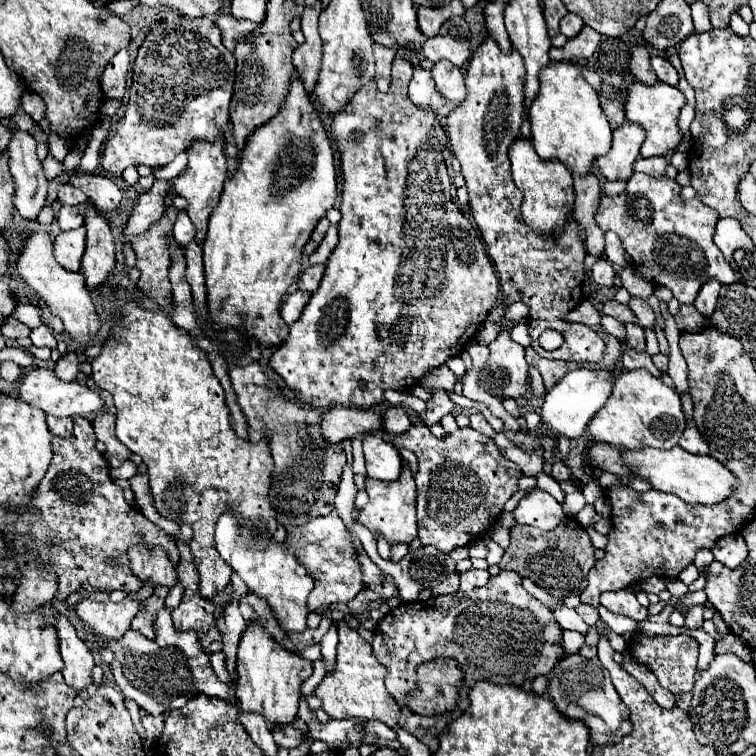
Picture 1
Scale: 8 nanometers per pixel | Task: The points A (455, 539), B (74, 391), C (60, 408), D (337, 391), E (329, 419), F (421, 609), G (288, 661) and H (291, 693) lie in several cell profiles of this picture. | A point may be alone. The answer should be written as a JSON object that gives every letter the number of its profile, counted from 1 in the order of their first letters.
{"A":1,"B":2,"C":2,"D":3,"E":4,"F":5,"G":6,"H":6}

